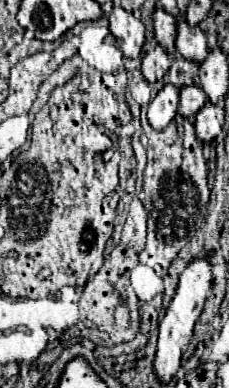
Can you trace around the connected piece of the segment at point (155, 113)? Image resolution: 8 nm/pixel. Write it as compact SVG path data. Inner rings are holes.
M164 85L164 89L158 91L158 95L152 99L146 115L150 125L162 131L174 119L176 109L178 109L178 89L174 85Z

